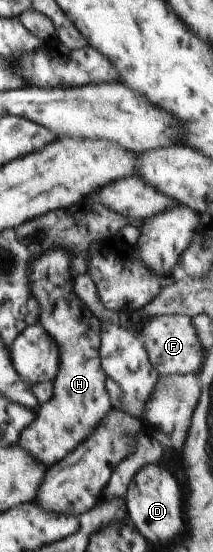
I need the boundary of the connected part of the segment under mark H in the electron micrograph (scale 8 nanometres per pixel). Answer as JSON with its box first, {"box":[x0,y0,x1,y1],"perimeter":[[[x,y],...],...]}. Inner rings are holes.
{"box":[19,248,111,466],"perimeter":[[[59,248],[34,258],[30,282],[42,311],[38,323],[58,345],[60,366],[52,382],[54,394],[51,400],[39,406],[35,420],[21,432],[19,446],[37,462],[43,462],[43,466],[51,466],[51,460],[63,460],[93,434],[93,428],[111,410],[111,400],[99,357],[102,322],[73,293],[74,278],[70,274],[68,253]]]}

